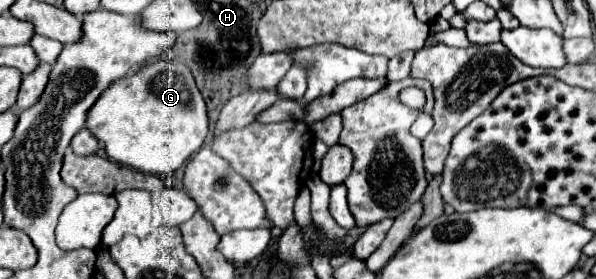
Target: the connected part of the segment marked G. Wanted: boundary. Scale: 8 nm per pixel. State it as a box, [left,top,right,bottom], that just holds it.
[86,59,208,175]

